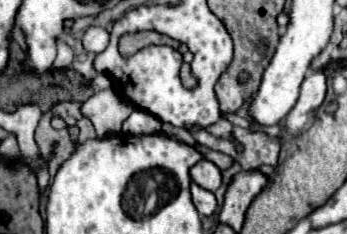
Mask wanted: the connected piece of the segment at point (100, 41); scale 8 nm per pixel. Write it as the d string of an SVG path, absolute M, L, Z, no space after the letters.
M92 26L86 30L82 42L88 52L102 52L108 46L108 32L106 32L106 28Z

